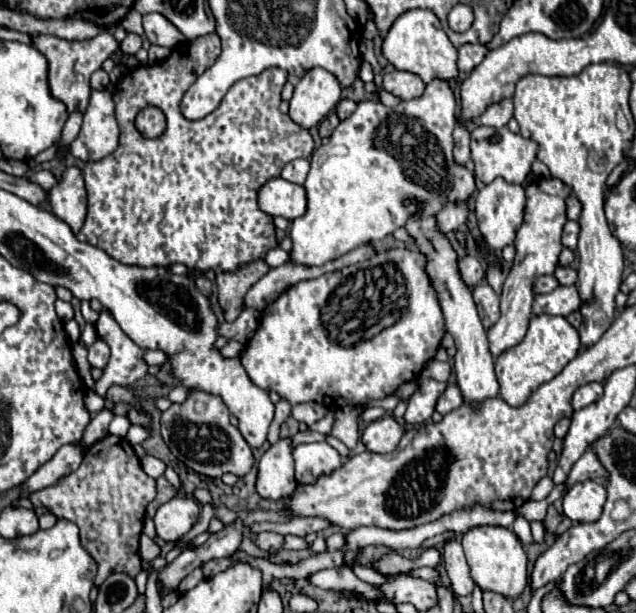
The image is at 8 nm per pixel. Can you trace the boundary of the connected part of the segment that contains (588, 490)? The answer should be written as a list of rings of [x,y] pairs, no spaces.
[[[582,481],[564,495],[564,515],[574,523],[598,521],[604,503],[606,489],[596,481]]]

